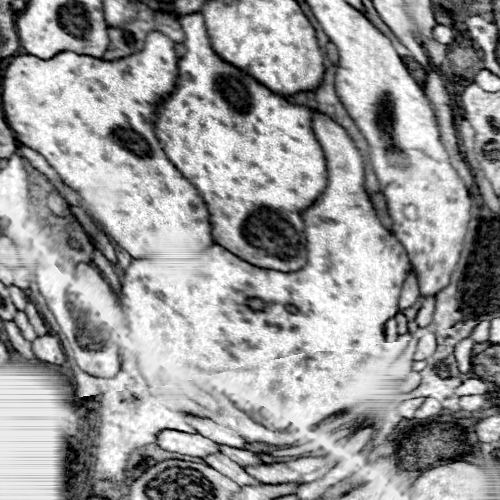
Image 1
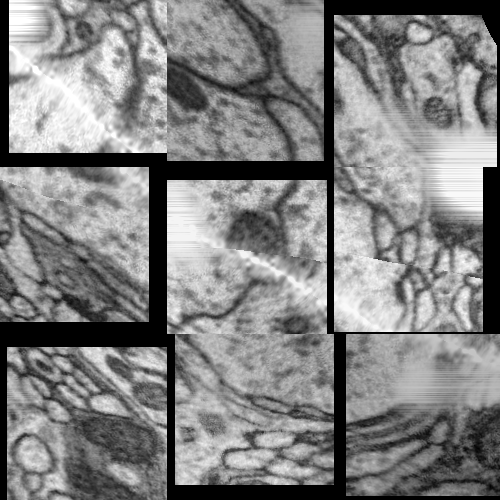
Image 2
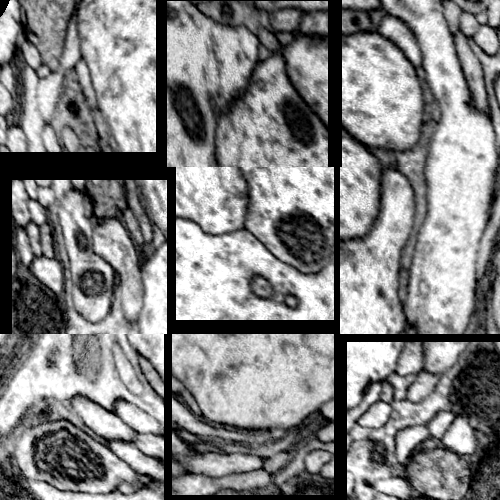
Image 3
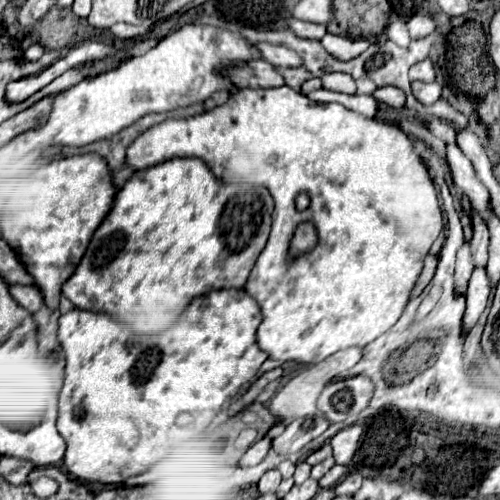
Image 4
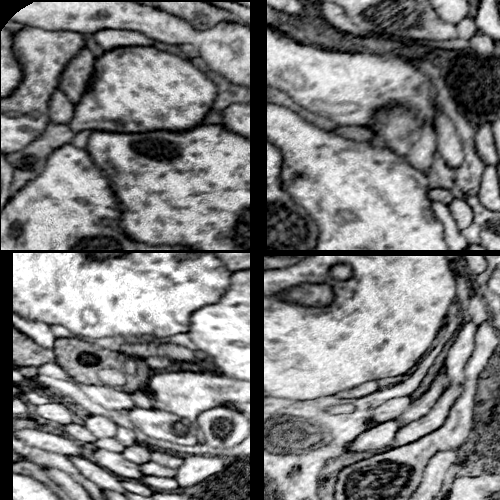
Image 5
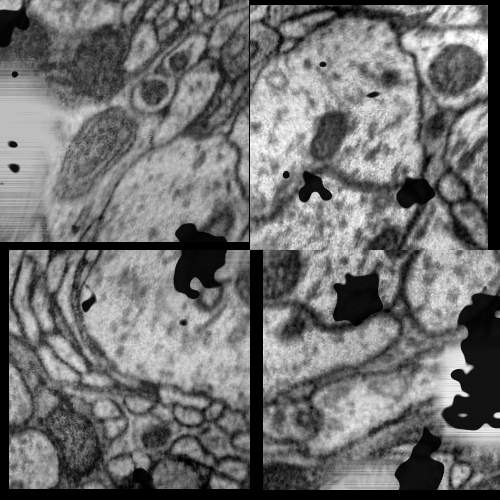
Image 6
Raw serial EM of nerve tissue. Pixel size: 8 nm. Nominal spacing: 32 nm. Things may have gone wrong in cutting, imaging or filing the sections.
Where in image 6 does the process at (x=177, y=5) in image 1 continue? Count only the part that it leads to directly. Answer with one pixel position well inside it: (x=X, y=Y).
(x=450, y=189)

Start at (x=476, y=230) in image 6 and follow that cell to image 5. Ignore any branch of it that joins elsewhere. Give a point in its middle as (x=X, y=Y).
(x=73, y=83)

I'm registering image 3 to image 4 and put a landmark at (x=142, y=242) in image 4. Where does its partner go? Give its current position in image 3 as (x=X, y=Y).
(x=296, y=159)

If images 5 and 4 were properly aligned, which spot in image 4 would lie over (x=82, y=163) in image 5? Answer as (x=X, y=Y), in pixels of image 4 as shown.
(x=82, y=318)

